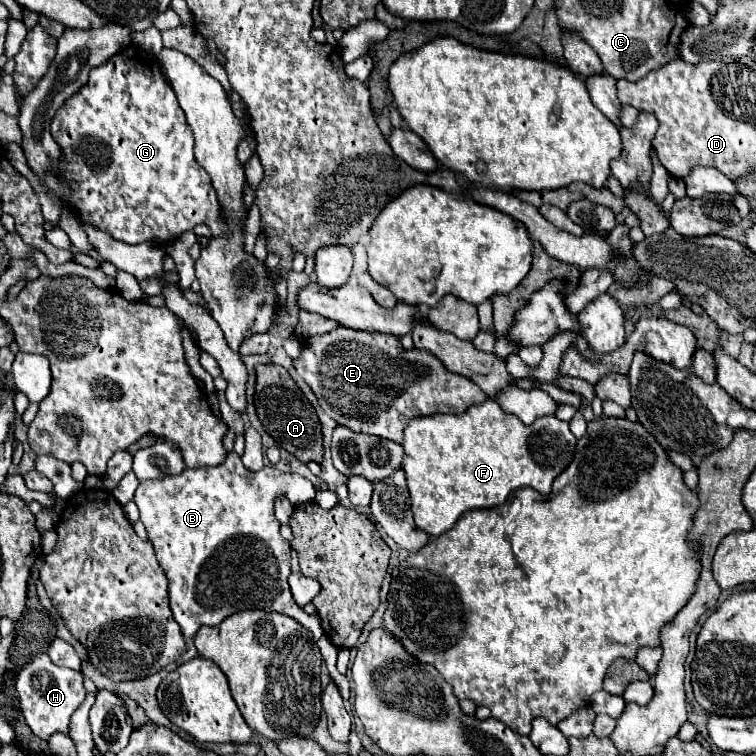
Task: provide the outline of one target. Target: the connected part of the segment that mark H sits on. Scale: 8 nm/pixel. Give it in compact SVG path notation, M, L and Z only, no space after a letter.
M47 653L35 657L31 663L27 663L17 673L15 689L19 695L21 711L25 715L27 725L41 739L49 739L49 735L55 731L67 733L69 731L69 717L85 699L85 687L83 687L81 671L63 669L63 667L53 665Z

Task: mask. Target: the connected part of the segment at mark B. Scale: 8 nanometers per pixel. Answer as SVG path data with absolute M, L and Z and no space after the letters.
M229 451L225 463L215 467L185 469L177 477L165 477L157 481L143 481L135 491L135 503L141 511L141 521L147 527L149 541L155 547L161 569L169 581L169 603L175 621L179 623L183 637L189 639L201 625L219 625L225 617L245 609L277 611L293 617L307 627L315 639L323 635L317 615L307 615L291 597L287 577L291 573L291 545L279 533L279 521L275 519L275 501L285 497L293 507L311 503L315 499L315 487L309 479L293 473L279 471L273 465L265 465L261 471L249 471L243 467L239 455Z

